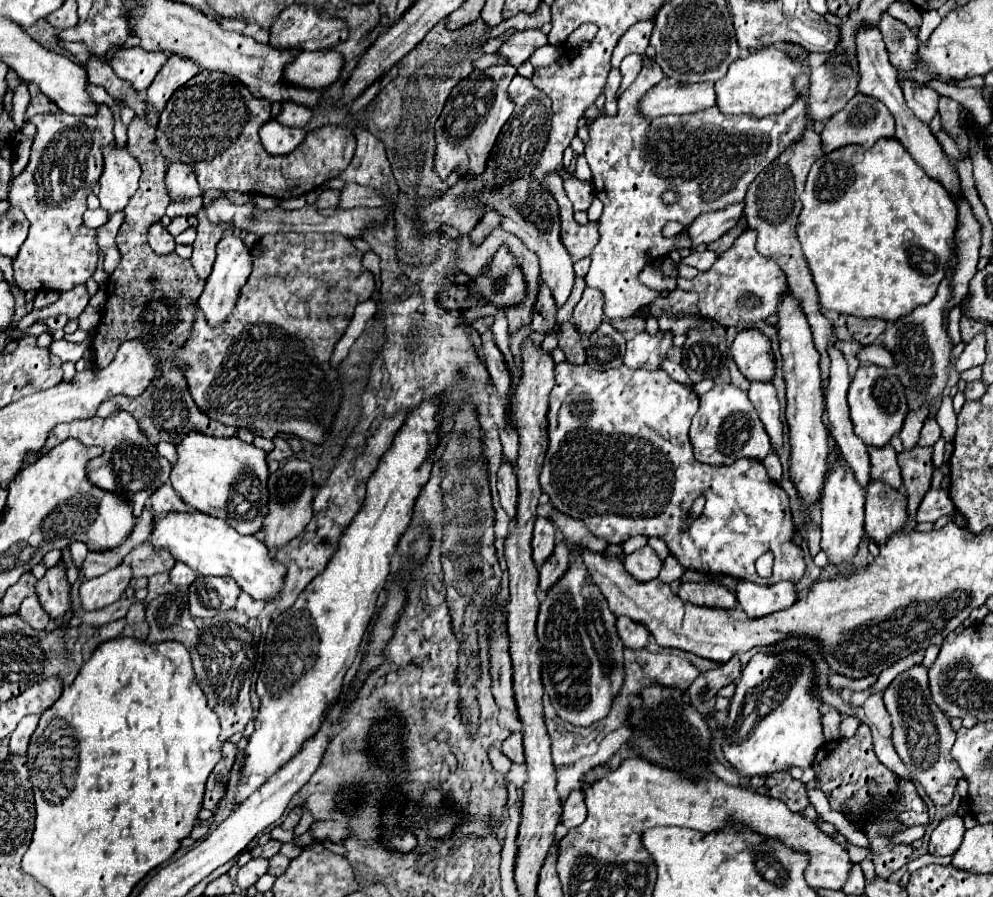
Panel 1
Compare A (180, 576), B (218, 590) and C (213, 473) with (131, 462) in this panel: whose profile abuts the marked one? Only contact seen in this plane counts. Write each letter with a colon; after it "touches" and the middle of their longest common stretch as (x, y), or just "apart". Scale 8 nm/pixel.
A: apart
B: apart
C: touches (169, 473)

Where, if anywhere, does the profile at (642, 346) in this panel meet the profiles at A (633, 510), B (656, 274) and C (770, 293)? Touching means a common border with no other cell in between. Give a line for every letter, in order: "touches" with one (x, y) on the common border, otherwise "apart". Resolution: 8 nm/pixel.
A: touches (639, 368)
B: apart
C: apart

